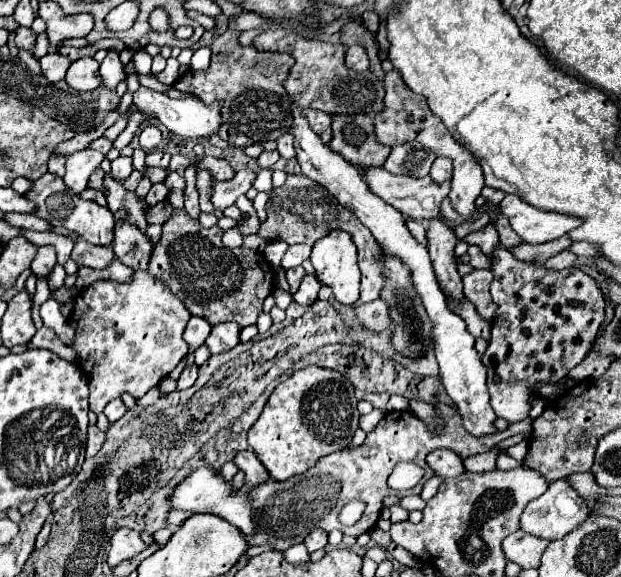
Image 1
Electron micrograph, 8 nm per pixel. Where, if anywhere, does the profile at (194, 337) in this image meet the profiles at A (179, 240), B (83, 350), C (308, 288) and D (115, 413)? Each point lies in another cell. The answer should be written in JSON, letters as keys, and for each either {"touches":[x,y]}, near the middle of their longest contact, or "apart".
{"A":{"touches":[203,318]},"B":{"touches":[182,334]},"C":"apart","D":"apart"}

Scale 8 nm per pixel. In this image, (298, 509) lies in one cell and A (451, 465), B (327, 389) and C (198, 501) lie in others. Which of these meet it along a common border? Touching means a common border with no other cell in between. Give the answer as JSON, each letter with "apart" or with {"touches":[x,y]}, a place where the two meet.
{"A":{"touches":[437,449]},"B":{"touches":[308,468]},"C":{"touches":[251,517]}}

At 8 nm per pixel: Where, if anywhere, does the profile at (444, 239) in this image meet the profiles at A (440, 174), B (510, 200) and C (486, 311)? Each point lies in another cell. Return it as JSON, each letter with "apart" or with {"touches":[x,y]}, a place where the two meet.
{"A":"apart","B":"apart","C":{"touches":[463,286]}}

